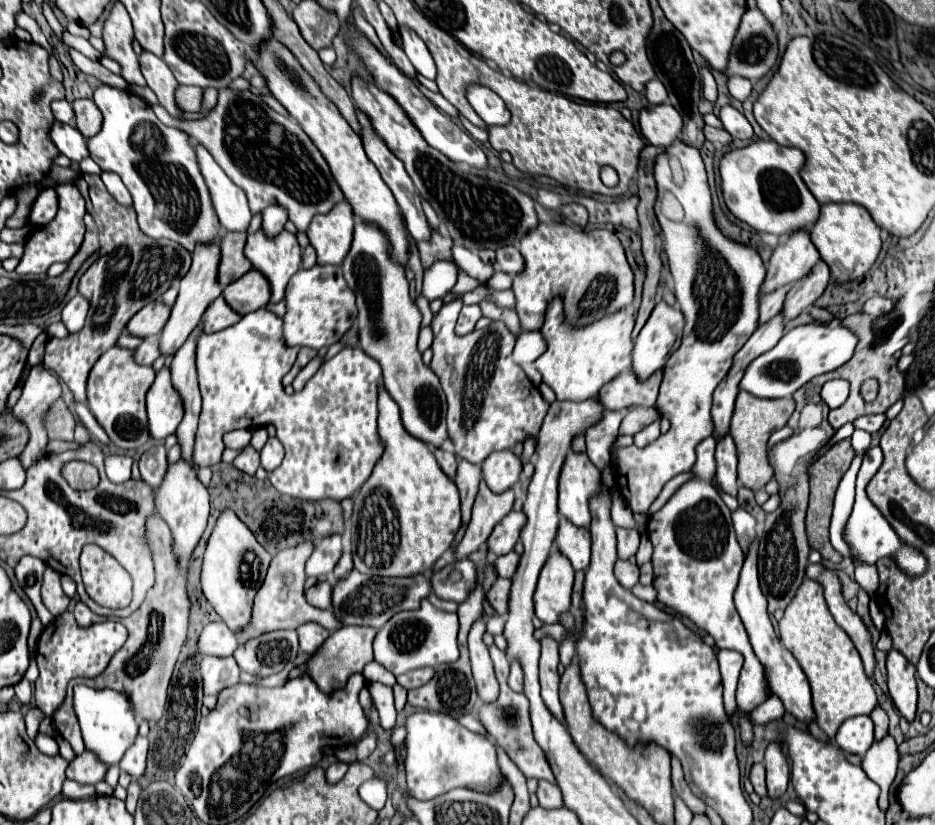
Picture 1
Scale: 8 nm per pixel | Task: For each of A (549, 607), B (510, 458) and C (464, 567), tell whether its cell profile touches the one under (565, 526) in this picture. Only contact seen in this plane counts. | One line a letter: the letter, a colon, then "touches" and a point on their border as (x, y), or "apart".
A: touches (565, 557)
B: apart
C: apart

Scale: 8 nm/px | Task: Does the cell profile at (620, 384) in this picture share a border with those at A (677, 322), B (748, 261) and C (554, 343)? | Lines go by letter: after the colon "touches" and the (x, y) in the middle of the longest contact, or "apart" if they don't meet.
A: touches (646, 379)
B: touches (659, 387)
C: touches (610, 382)

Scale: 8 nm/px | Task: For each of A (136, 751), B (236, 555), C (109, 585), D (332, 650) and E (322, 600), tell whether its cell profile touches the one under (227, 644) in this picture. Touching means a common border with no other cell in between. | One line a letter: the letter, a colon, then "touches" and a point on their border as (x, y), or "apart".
A: apart
B: touches (228, 625)
C: apart
D: apart
E: apart

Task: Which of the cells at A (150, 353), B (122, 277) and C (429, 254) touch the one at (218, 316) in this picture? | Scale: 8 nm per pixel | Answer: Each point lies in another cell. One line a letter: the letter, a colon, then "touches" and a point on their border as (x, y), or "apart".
A: apart
B: apart
C: apart

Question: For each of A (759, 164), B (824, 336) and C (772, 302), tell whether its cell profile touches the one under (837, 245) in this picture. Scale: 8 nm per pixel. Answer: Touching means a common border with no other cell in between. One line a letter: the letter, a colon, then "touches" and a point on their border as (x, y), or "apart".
A: touches (817, 218)
B: apart
C: apart

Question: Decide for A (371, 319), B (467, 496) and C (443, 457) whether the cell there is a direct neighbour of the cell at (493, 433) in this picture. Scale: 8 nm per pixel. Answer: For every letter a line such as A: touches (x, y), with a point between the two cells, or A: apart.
A: touches (439, 380)
B: touches (469, 460)
C: touches (452, 451)

